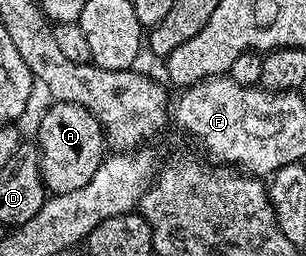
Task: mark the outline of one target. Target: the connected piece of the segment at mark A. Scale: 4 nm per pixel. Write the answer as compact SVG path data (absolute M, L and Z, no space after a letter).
M54 101L46 109L46 114L38 121L38 166L42 184L51 194L80 191L100 167L107 156L106 137L102 134L100 123L84 107L76 103Z

